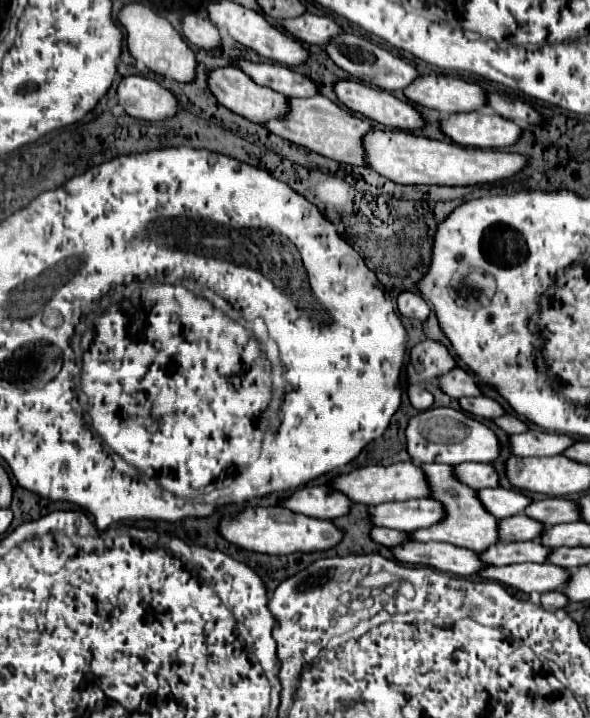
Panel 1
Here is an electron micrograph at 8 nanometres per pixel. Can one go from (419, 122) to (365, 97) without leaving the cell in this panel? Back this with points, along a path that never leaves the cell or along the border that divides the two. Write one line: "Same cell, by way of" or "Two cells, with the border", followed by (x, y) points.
Same cell, by way of (409, 113)

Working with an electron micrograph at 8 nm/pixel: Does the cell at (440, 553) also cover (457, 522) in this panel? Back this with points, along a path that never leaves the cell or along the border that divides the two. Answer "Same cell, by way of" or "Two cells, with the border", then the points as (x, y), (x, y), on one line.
Two cells, with the border (412, 539), (419, 542), (444, 542), (454, 544), (455, 546), (470, 548), (471, 550), (476, 550), (477, 552), (481, 553)

